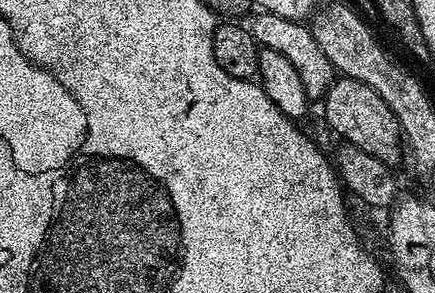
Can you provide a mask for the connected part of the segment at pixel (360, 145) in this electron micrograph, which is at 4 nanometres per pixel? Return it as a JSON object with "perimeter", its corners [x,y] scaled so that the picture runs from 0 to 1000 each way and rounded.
{"perimeter":[[[772,263],[743,324],[738,358],[763,451],[782,457],[807,495],[800,502],[848,539],[864,539],[887,567],[915,570],[917,498],[922,512],[917,413],[913,396],[903,396],[894,355],[885,355],[885,341],[876,341],[876,328],[867,328],[848,287],[830,287],[830,273],[809,266]]]}

